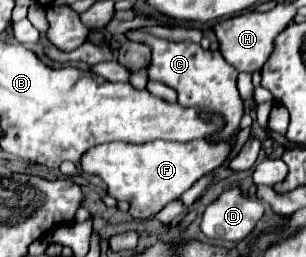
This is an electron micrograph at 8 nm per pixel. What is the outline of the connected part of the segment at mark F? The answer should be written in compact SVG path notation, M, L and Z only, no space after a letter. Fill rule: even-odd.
M111 142L93 146L81 156L81 166L89 174L97 174L109 190L109 196L127 200L131 204L131 216L139 220L153 218L167 202L179 198L191 188L203 174L219 168L229 156L229 144L211 142L147 142L147 144L125 144Z

